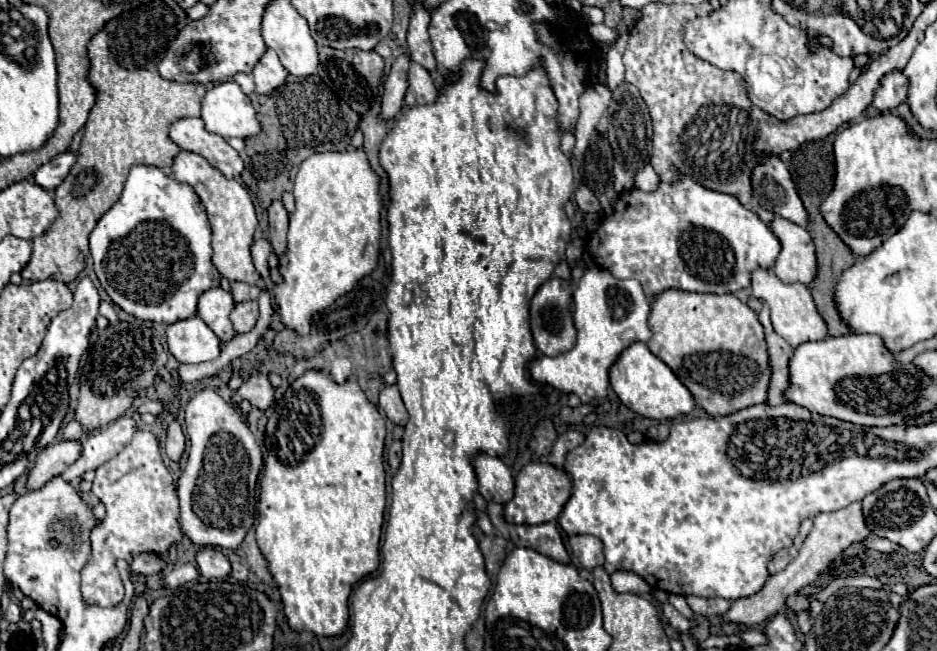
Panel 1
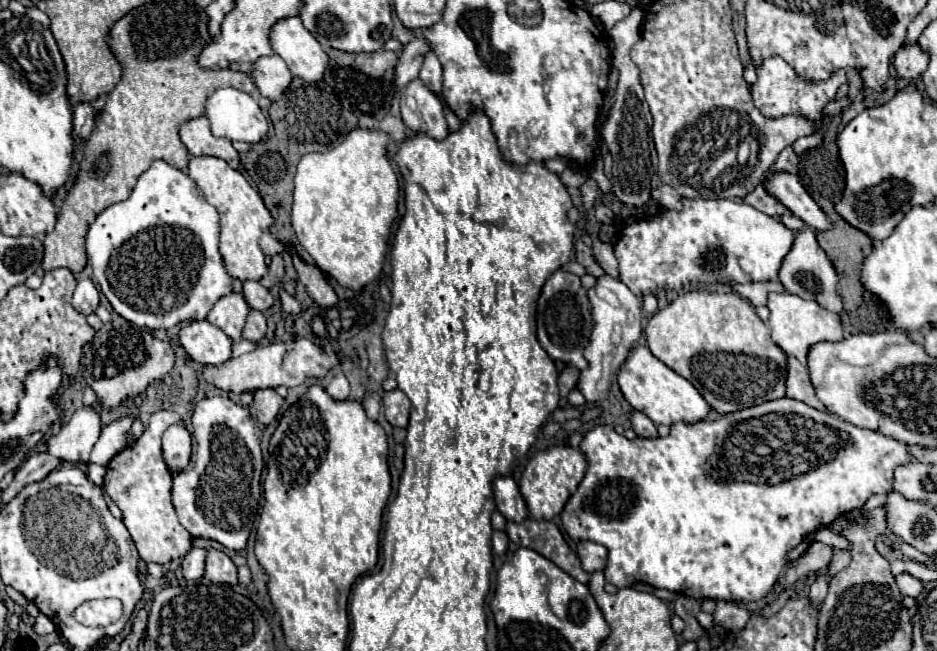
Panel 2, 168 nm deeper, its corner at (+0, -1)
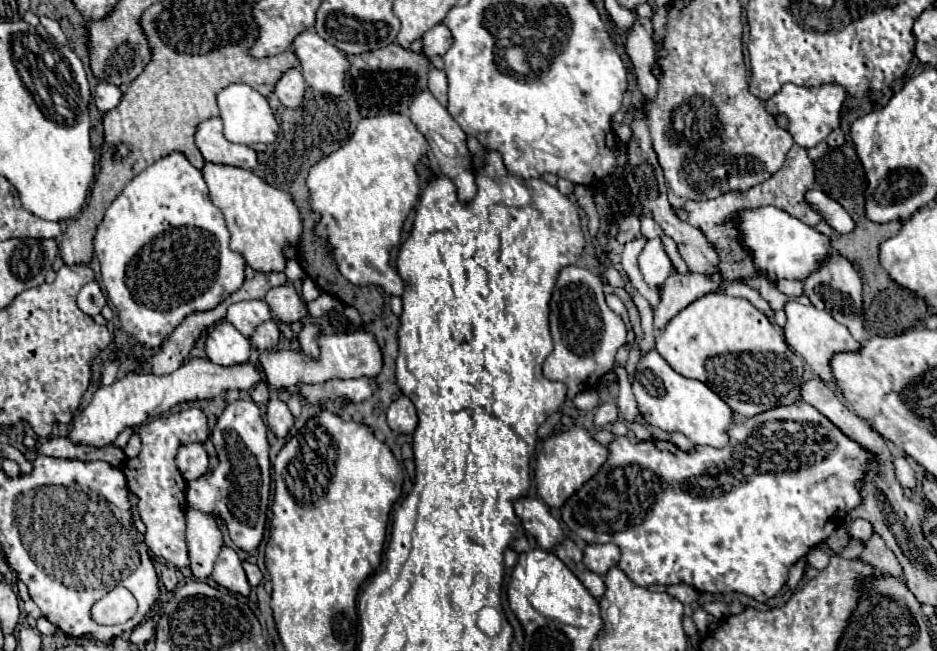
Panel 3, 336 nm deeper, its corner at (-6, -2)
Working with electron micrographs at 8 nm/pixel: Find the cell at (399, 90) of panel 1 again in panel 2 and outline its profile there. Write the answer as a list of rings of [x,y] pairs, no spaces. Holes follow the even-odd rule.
[[[416,36],[412,42],[404,46],[404,52],[400,54],[398,66],[396,66],[396,86],[406,88],[406,84],[414,78],[418,78],[418,72],[424,62],[424,54],[430,50],[430,44],[426,38]]]

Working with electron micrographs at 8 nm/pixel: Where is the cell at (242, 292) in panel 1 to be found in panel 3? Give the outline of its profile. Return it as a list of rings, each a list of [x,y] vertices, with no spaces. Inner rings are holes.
[[[290,285],[270,289],[266,293],[264,301],[268,303],[272,317],[276,317],[284,323],[300,321],[302,315],[306,315],[306,303],[304,303],[304,311],[302,311],[302,301],[300,301],[298,293],[294,291],[294,287],[290,287]]]

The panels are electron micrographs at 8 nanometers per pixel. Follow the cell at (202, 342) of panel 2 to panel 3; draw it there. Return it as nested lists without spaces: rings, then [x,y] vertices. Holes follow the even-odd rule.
[[[222,321],[208,329],[204,351],[212,363],[238,365],[248,361],[250,341],[242,333],[238,333],[228,321]]]

